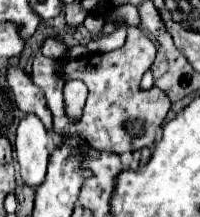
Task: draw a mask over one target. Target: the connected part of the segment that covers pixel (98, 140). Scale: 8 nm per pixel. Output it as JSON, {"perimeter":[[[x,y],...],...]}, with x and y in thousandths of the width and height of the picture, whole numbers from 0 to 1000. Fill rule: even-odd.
{"perimeter":[[[640,124],[630,198],[600,226],[480,253],[440,244],[400,272],[330,290],[320,364],[290,364],[270,346],[270,272],[190,244],[170,263],[150,355],[230,438],[240,502],[270,558],[270,613],[410,622],[480,696],[560,696],[590,714],[630,696],[690,696],[770,659],[770,622],[830,548],[830,521],[850,512],[850,456],[830,447],[820,419],[780,401],[760,401],[750,419],[700,410],[700,364],[750,318],[770,253],[780,253],[770,198],[690,124]],[[330,364],[400,364],[440,401],[440,465],[390,558],[360,558],[310,512],[330,502],[310,465],[310,392]]]}

